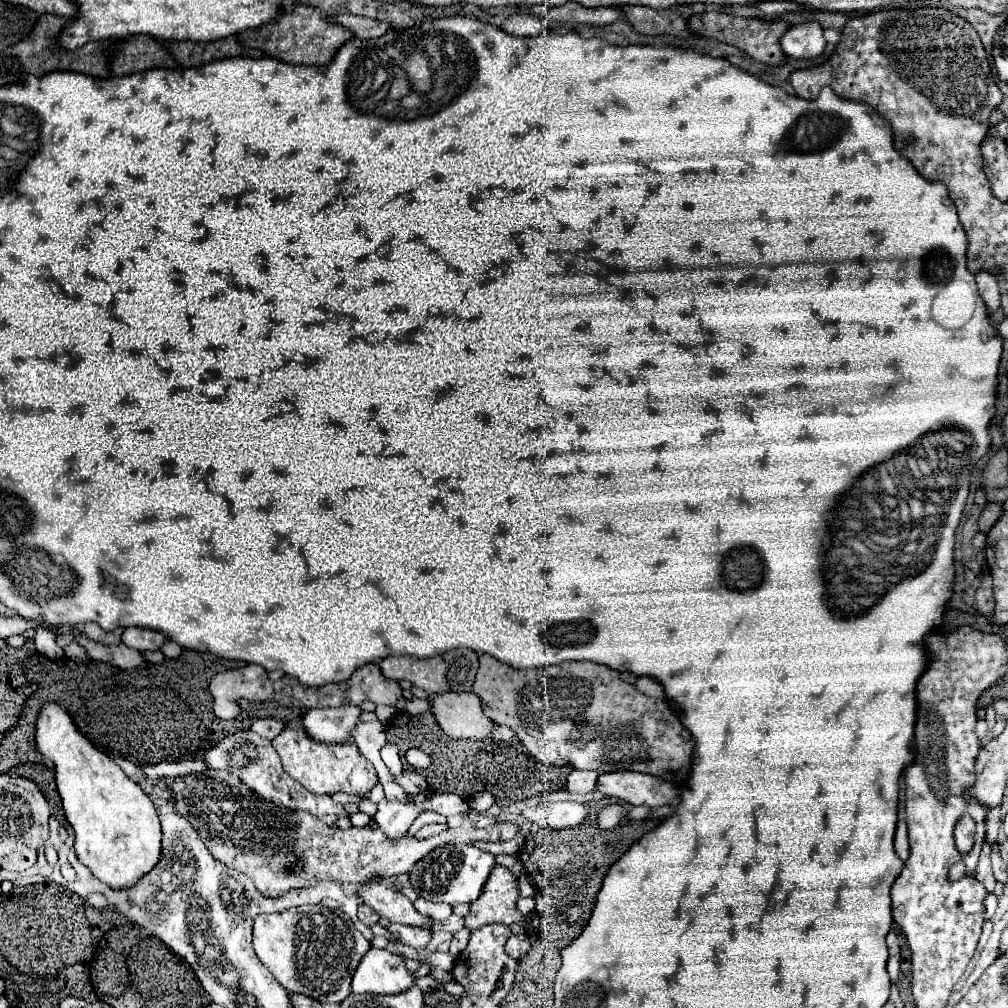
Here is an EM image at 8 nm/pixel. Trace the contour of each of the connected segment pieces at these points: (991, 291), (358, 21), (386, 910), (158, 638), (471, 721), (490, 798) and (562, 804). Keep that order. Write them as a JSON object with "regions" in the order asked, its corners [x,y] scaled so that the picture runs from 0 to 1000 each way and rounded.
{"regions":[[[[971,271],[969,275],[969,285],[971,285],[971,291],[979,303],[979,309],[981,311],[987,311],[991,307],[991,281],[985,273],[981,271]]],[[[336,15],[334,23],[344,27],[348,33],[352,33],[352,37],[358,37],[358,39],[372,39],[372,37],[378,37],[384,31],[390,29],[382,21],[374,21],[374,19],[366,19],[366,17],[356,17],[356,15]]],[[[370,870],[368,874],[360,876],[354,882],[354,890],[360,894],[360,898],[368,900],[376,906],[376,910],[384,910],[390,916],[398,918],[410,918],[410,920],[428,920],[430,914],[418,906],[412,904],[410,896],[390,884],[384,876],[380,876],[378,870]]],[[[128,622],[122,628],[122,638],[136,646],[158,646],[164,638],[164,632],[152,624],[140,624],[140,622]]],[[[436,688],[428,691],[428,697],[434,717],[447,733],[489,733],[493,717],[481,709],[477,691],[471,688]]],[[[480,784],[471,788],[464,794],[465,801],[473,806],[480,806],[490,798],[490,790]]],[[[551,795],[551,797],[537,797],[533,801],[527,801],[527,809],[521,809],[527,816],[535,820],[570,820],[578,816],[584,809],[586,801],[576,795]]]]}

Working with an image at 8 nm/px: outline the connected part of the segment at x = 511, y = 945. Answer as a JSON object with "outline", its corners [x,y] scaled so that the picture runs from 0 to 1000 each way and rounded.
{"outline":[[[515,926],[515,928],[507,928],[501,936],[501,943],[511,949],[511,951],[517,951],[523,943],[525,943],[525,930],[521,926]]]}

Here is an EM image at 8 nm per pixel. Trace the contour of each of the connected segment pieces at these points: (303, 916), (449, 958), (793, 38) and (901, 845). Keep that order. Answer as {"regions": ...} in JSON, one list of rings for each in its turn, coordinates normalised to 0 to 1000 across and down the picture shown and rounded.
{"regions":[[[[299,898],[281,906],[261,906],[251,912],[251,939],[257,953],[287,983],[314,991],[316,995],[338,995],[348,985],[348,969],[366,943],[368,936],[352,922],[348,910],[336,902],[320,898]]],[[[426,945],[417,950],[425,951],[430,957],[434,957],[434,959],[438,959],[441,963],[447,963],[449,961],[449,947],[447,945]]],[[[797,23],[785,27],[775,41],[779,55],[787,59],[811,59],[816,55],[820,41],[816,37],[816,29],[813,23]]],[[[896,809],[892,811],[890,816],[890,826],[888,826],[888,846],[894,854],[900,854],[902,850],[902,834],[900,834],[900,818],[896,814]]]]}

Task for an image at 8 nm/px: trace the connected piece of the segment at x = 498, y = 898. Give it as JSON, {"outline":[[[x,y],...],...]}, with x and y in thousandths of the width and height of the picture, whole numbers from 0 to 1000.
{"outline":[[[491,858],[479,880],[479,886],[467,898],[467,904],[461,910],[461,920],[465,924],[471,924],[487,916],[519,916],[519,908],[513,902],[513,892],[513,872],[505,862]]]}

